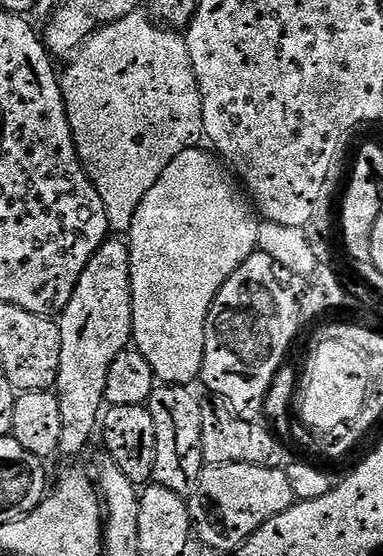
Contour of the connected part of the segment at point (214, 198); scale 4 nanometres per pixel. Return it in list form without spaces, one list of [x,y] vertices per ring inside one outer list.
[[[188,148],[171,157],[168,168],[155,178],[144,200],[138,204],[136,216],[130,220],[128,235],[134,324],[132,342],[148,360],[159,383],[179,388],[201,375],[206,321],[210,319],[214,298],[236,268],[259,249],[260,218],[239,179],[209,149],[198,149]]]

